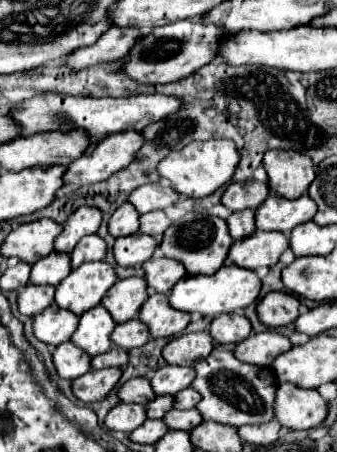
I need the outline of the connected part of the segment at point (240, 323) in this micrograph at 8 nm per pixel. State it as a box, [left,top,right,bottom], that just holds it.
[211,314,251,344]

